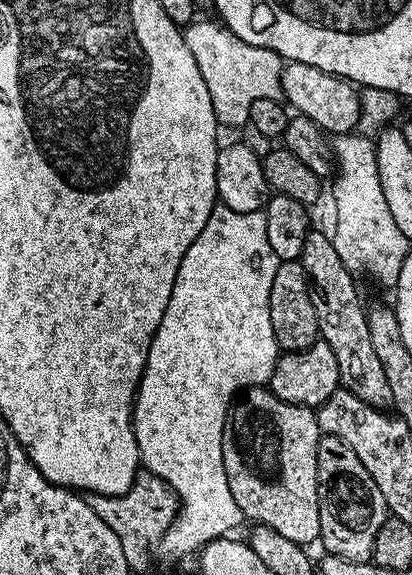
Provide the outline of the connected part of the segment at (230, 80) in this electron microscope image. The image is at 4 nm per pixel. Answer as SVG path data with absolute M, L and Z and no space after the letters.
M197 19L184 28L186 46L198 63L198 70L209 87L214 117L220 128L246 126L257 99L282 100L284 59L268 48L247 44L220 22Z

